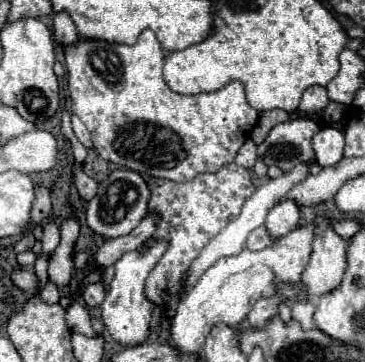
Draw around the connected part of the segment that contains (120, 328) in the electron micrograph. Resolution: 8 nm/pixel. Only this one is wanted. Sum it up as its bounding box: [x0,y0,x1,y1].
[101,240,167,346]

